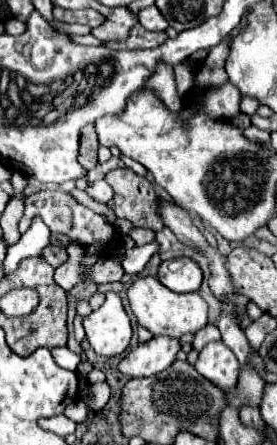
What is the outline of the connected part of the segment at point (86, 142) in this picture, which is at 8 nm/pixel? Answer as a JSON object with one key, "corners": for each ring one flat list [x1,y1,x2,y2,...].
{"corners":[[87,124,87,128,83,126,79,136,79,164,85,170,91,170,97,166,97,146,99,146,99,140,93,124]]}

